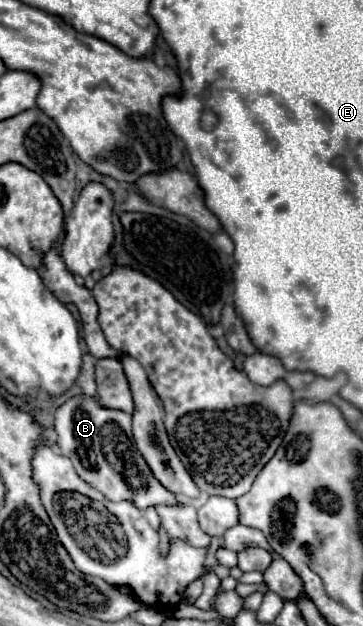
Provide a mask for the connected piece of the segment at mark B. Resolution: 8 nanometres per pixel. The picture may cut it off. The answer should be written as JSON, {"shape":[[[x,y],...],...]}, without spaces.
{"shape":[[[75,395],[55,411],[57,445],[65,457],[73,461],[81,479],[99,489],[109,501],[131,501],[135,507],[155,507],[175,503],[169,493],[151,473],[141,453],[135,449],[131,435],[131,415],[119,409],[107,409],[95,397]]]}

